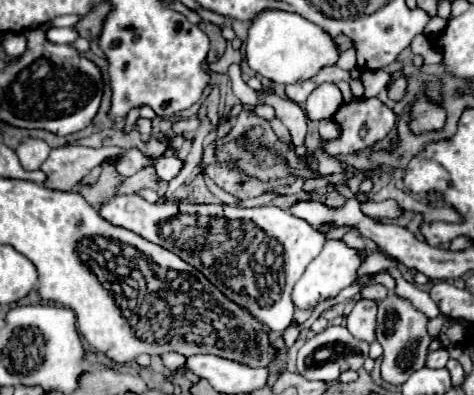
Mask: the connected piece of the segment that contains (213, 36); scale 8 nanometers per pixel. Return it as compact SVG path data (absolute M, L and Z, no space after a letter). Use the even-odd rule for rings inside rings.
M200 23L200 29L210 35L210 53L208 53L208 63L214 63L218 61L222 55L224 55L224 49L226 49L226 39L222 37L222 31L220 27L212 25L212 23Z

